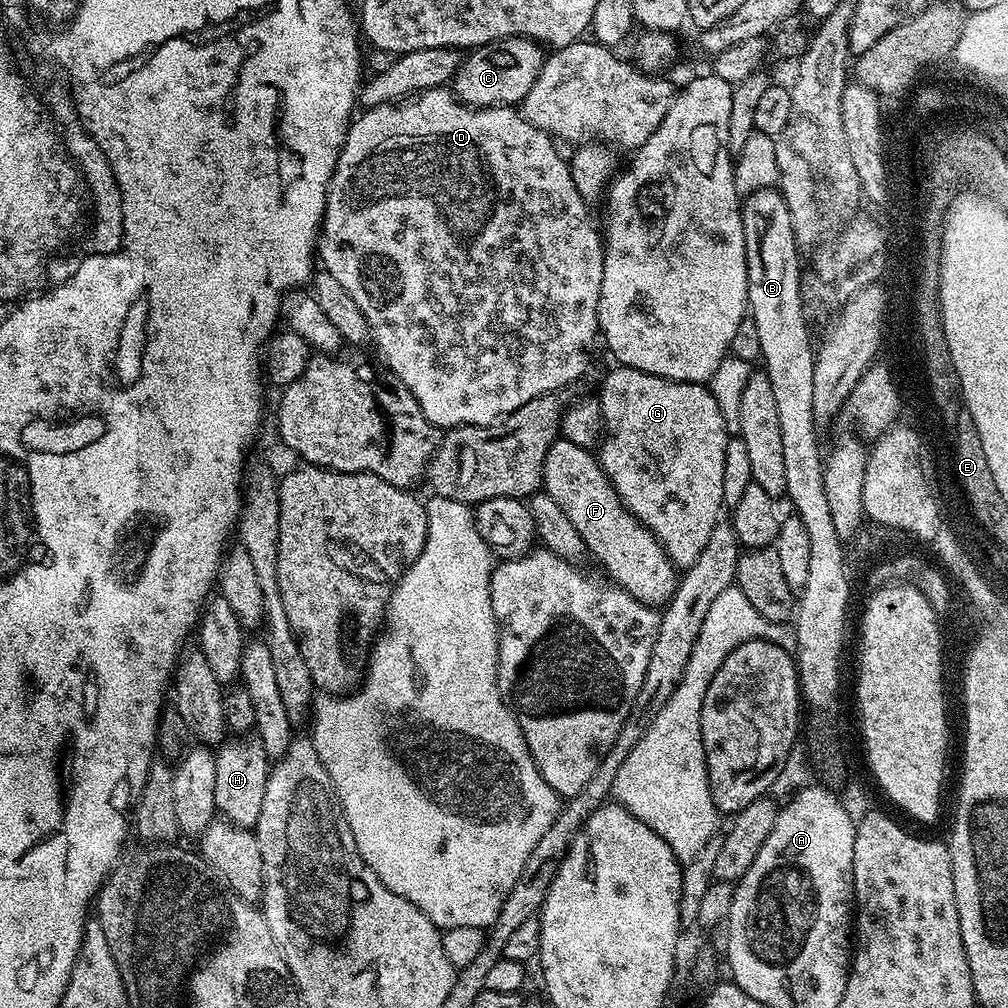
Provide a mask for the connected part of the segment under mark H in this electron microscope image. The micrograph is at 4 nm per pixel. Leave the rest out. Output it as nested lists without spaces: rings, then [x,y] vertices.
[[[232,738],[219,745],[215,754],[214,802],[217,813],[229,824],[249,830],[255,829],[258,814],[262,814],[262,797],[266,794],[270,771],[270,758],[262,742],[258,738]]]

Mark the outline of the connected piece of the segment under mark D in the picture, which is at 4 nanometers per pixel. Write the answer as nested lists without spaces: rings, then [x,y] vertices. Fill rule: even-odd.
[[[447,87],[431,88],[425,92],[418,92],[411,98],[405,98],[394,104],[379,104],[376,108],[370,108],[361,111],[361,113],[361,116],[359,113],[349,123],[348,130],[344,133],[344,144],[340,148],[340,157],[336,163],[334,174],[328,183],[322,235],[318,240],[318,260],[319,263],[320,260],[324,263],[321,264],[323,271],[334,274],[334,278],[338,278],[338,282],[342,282],[342,286],[350,293],[350,298],[354,298],[354,302],[358,302],[358,310],[362,310],[362,314],[366,314],[368,331],[374,344],[376,340],[377,350],[384,355],[384,360],[388,363],[389,370],[396,375],[393,377],[399,383],[404,384],[406,390],[410,390],[410,394],[414,394],[418,406],[422,406],[422,414],[426,414],[426,418],[430,418],[430,422],[441,430],[460,428],[464,424],[487,426],[488,424],[495,424],[496,421],[504,419],[505,416],[509,416],[511,412],[518,410],[518,406],[526,406],[526,402],[530,402],[530,398],[538,398],[546,395],[548,392],[559,393],[561,390],[564,390],[560,388],[574,383],[587,370],[588,363],[592,360],[591,348],[598,344],[598,333],[600,330],[598,298],[602,294],[604,242],[601,229],[598,227],[598,224],[596,228],[591,214],[588,213],[588,208],[590,208],[589,201],[584,200],[582,194],[578,194],[578,186],[574,186],[574,178],[572,177],[569,161],[565,157],[563,160],[560,157],[559,150],[556,149],[558,147],[557,141],[540,128],[535,128],[515,107],[472,108],[469,104],[464,104],[458,99],[455,92]]]

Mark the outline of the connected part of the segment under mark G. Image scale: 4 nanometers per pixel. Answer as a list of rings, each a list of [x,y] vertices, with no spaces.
[[[616,366],[613,369],[613,372],[601,382],[600,389],[598,389],[600,405],[602,406],[602,422],[604,423],[604,434],[598,445],[600,465],[610,478],[618,498],[622,498],[622,502],[630,510],[630,514],[634,514],[634,518],[638,518],[638,522],[642,522],[642,526],[646,526],[652,531],[654,538],[658,538],[658,542],[664,547],[666,554],[671,558],[677,569],[688,569],[694,566],[699,555],[702,554],[702,550],[705,549],[706,542],[709,541],[710,534],[716,524],[721,523],[720,508],[725,507],[722,498],[722,473],[726,463],[726,446],[730,439],[730,433],[722,418],[722,410],[718,410],[718,402],[714,398],[714,394],[704,384],[667,380],[666,378],[658,378],[654,374],[646,374],[642,370],[623,366]]]

